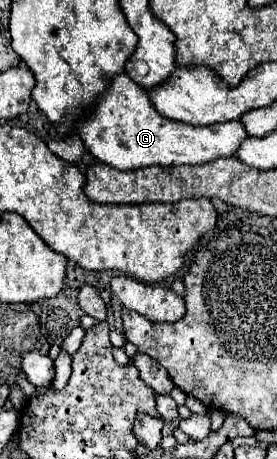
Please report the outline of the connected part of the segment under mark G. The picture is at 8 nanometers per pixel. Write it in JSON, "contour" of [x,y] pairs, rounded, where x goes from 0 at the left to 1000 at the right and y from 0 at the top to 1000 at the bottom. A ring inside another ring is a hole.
{"contour":[[[448,157],[404,170],[397,187],[368,214],[354,214],[347,231],[318,235],[318,244],[303,244],[303,257],[274,266],[267,288],[361,353],[426,370],[491,370],[556,357],[744,357],[780,344],[845,340],[874,305],[895,301],[859,261],[758,275],[686,275],[671,266],[635,266],[578,253],[542,227],[527,196]]]}

